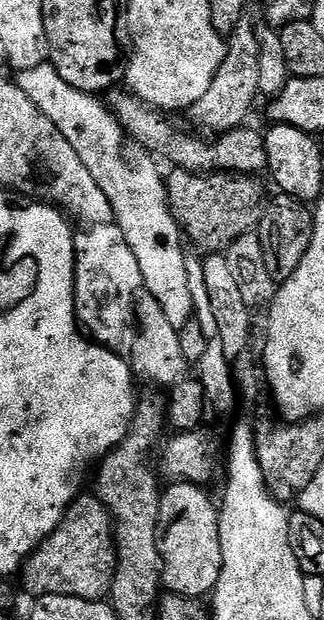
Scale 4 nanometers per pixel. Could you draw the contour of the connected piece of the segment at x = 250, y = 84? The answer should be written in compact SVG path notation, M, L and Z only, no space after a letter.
M242 24L228 35L225 44L223 64L219 64L219 72L215 80L211 80L211 88L187 111L187 117L202 131L214 135L224 134L226 130L235 130L246 125L245 117L253 106L253 101L259 98L259 44L256 29L251 25Z

